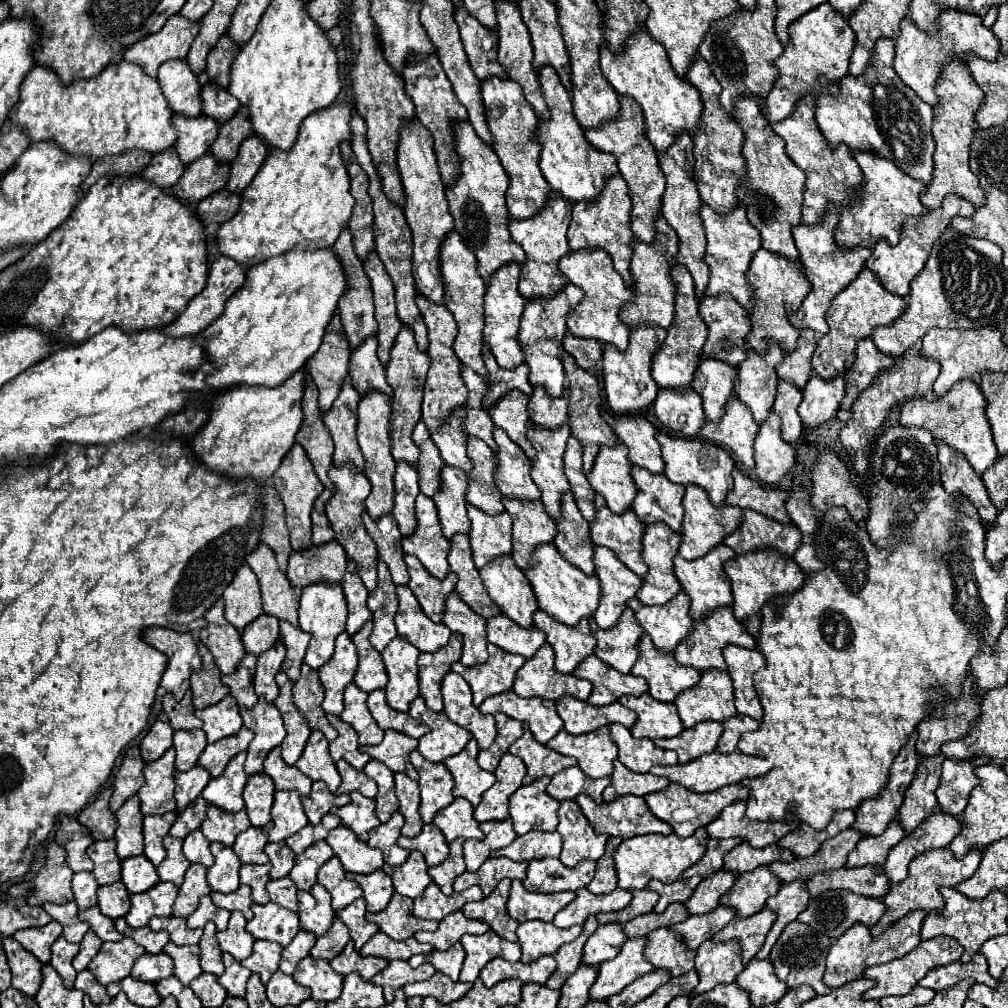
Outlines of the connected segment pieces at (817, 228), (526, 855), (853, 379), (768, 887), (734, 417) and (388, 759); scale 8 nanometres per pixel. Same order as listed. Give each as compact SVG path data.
M828 203L828 213L822 215L822 221L816 223L816 225L806 225L806 223L798 223L794 225L794 241L796 241L796 247L798 247L798 253L800 253L800 263L804 265L804 271L806 271L806 277L812 285L812 291L804 297L802 305L790 313L790 323L796 327L796 329L802 329L802 327L810 327L814 329L818 335L824 335L826 333L826 311L830 307L830 299L834 299L834 295L838 295L838 291L842 291L844 287L848 287L856 275L860 273L860 269L864 267L866 259L870 257L870 247L842 247L834 241L834 229L838 225L838 213L832 203Z
M530 831L522 837L516 837L508 847L492 851L492 857L510 857L512 861L532 861L542 857L560 857L562 837L554 833Z
M860 339L856 345L856 361L850 369L846 369L844 381L846 381L846 395L840 403L840 411L836 415L836 419L840 423L846 423L846 419L850 419L850 407L856 399L856 395L860 395L872 381L874 375L878 375L878 371L892 367L896 361L890 355L884 355L882 351L878 351L878 347L874 347L872 339Z
M758 867L740 875L734 887L722 895L720 903L734 907L740 917L750 917L764 909L766 899L776 895L780 889L780 879L768 869Z
M738 397L728 399L724 417L718 423L708 421L700 429L700 437L714 439L714 443L730 447L730 451L746 469L754 469L752 445L756 433L758 433L758 423L752 419L750 409Z
M386 731L380 745L366 745L362 751L366 751L372 759L382 761L392 771L406 773L412 779L418 779L418 773L414 765L410 763L410 753L416 749L416 739L400 733L400 731Z

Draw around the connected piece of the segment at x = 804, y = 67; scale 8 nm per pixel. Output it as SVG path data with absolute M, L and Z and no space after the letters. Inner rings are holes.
M830 3L818 5L814 11L804 13L790 25L790 41L784 45L784 53L774 59L774 67L778 69L778 79L774 81L772 91L768 93L762 115L770 121L776 123L780 119L786 119L792 115L798 99L804 93L820 93L818 77L826 75L832 85L828 85L830 93L836 93L836 81L842 79L848 73L848 59L854 49L854 31L850 29L848 21L830 7Z

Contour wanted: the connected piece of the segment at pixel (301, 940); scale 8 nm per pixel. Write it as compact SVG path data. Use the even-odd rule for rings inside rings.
M300 929L298 935L292 939L292 943L284 947L282 959L280 959L280 969L284 973L292 975L294 969L296 969L296 965L298 965L298 961L310 955L310 949L314 947L314 943L316 943L316 935L312 931Z

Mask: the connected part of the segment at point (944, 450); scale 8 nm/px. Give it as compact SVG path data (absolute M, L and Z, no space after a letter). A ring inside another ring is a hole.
M934 439L934 441L936 441L936 447L938 447L938 461L942 465L940 477L942 477L944 489L948 493L966 495L974 503L974 507L978 509L982 521L986 525L994 523L994 515L998 513L998 509L990 501L990 495L988 495L980 475L972 469L968 459L960 451L948 447L946 443L942 443L938 439Z

